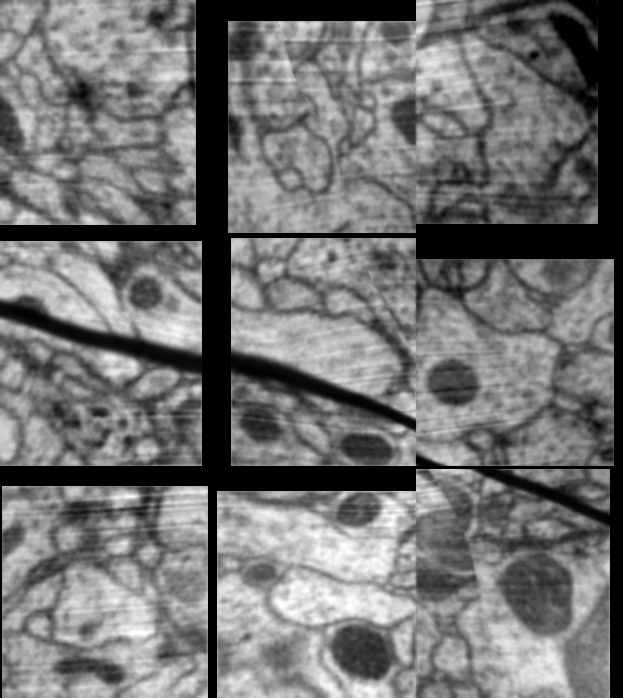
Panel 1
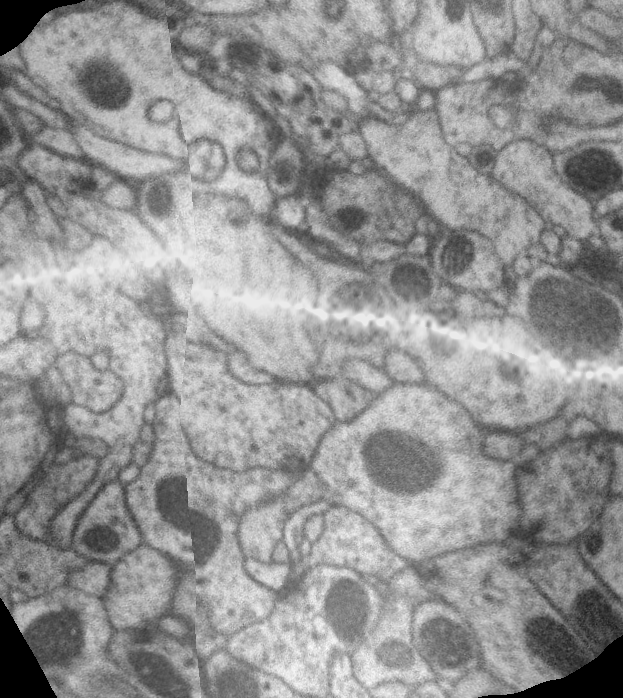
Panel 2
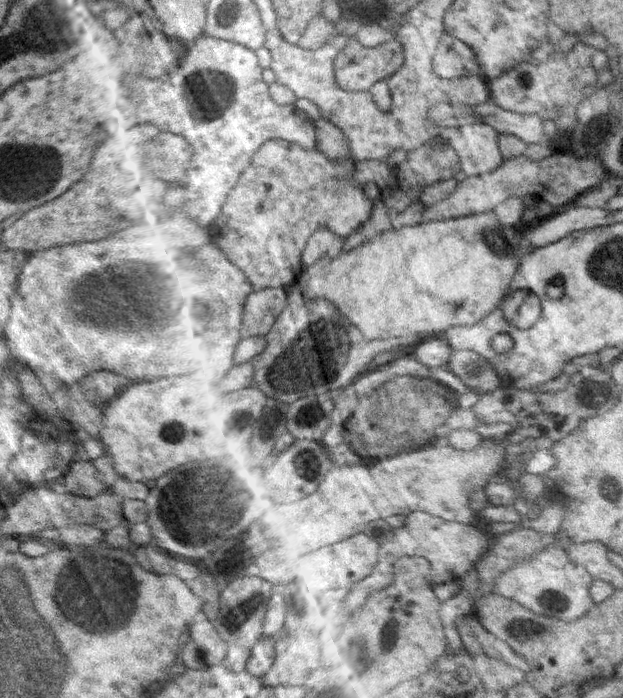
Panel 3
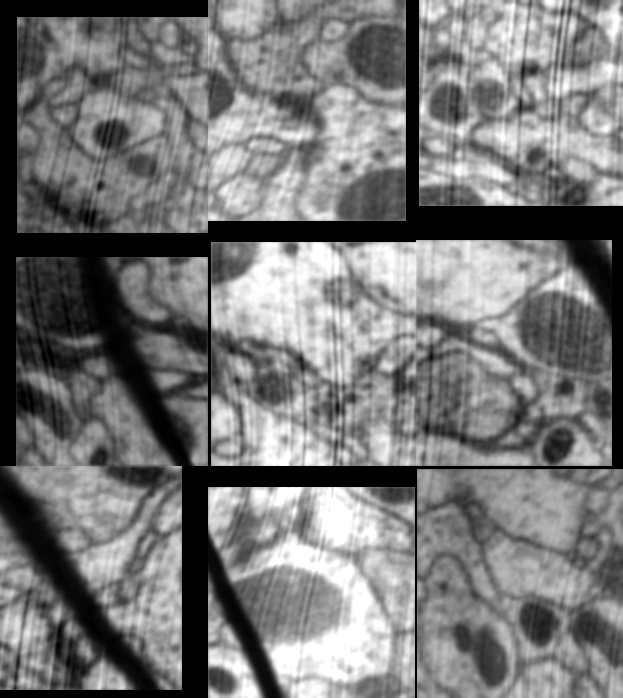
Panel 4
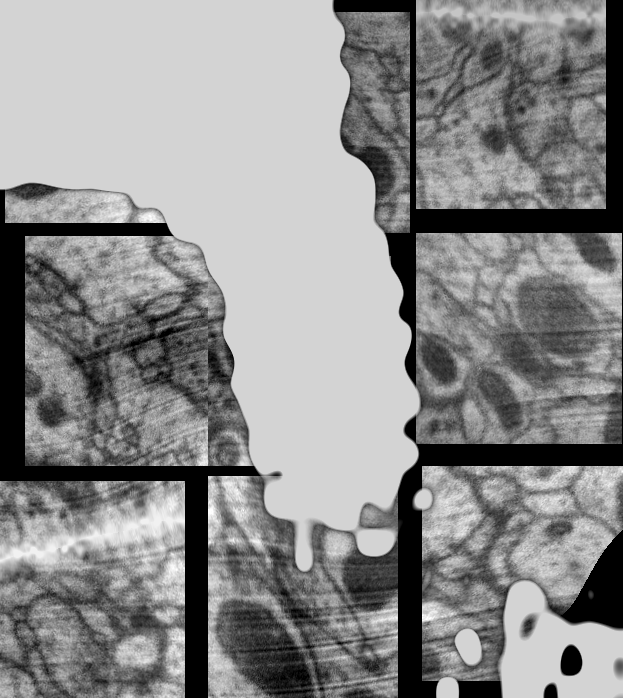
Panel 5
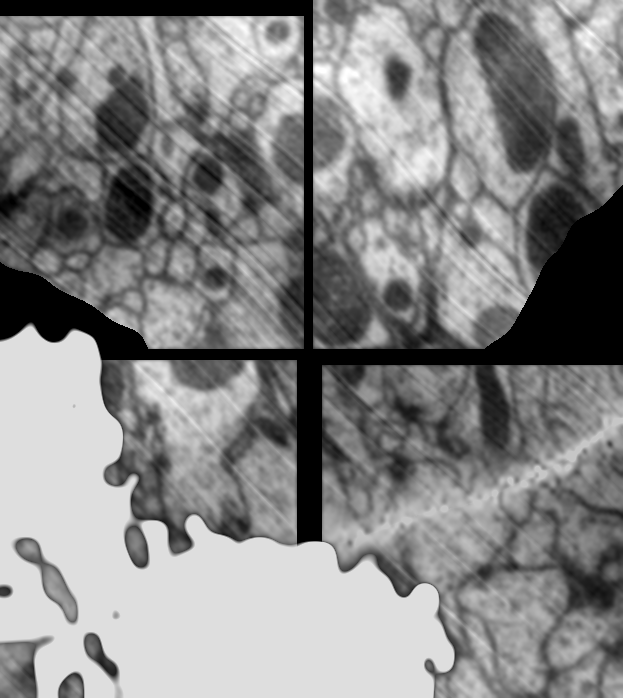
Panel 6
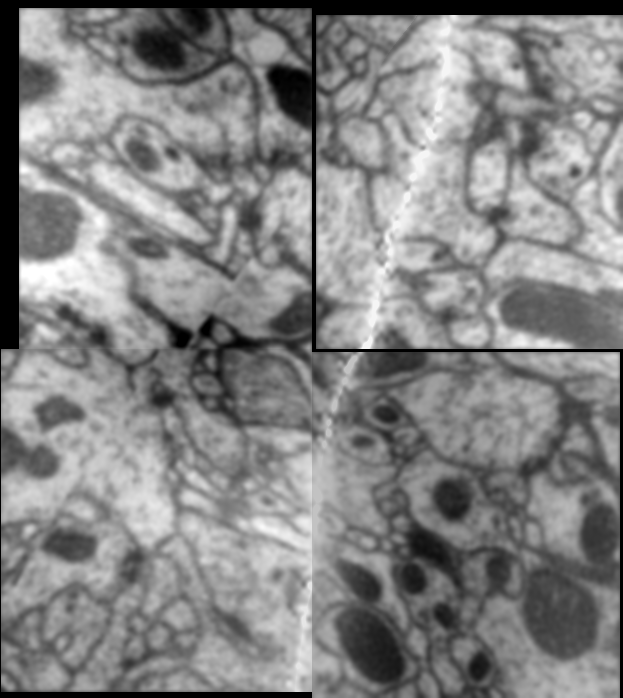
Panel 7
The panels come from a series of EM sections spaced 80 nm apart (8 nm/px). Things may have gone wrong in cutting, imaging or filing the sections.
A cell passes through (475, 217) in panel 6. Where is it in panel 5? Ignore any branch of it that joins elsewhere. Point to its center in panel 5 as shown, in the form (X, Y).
(556, 504)

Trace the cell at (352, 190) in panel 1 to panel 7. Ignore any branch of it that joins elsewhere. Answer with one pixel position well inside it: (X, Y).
(431, 200)

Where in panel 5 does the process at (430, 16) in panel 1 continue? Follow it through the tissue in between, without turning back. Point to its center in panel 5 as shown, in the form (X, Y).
(541, 54)

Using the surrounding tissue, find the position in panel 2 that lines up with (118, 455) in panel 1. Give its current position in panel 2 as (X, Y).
(336, 116)

